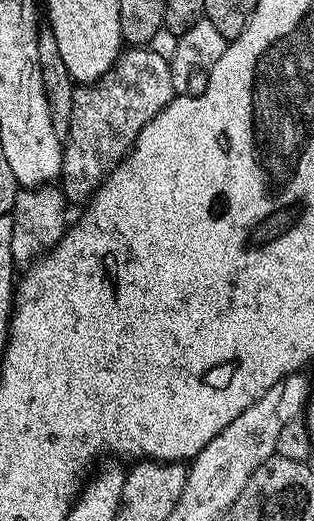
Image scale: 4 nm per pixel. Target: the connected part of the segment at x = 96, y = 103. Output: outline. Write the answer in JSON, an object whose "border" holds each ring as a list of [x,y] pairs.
{"border":[[[152,46],[125,47],[109,72],[93,79],[89,88],[76,88],[58,180],[69,205],[83,206],[92,199],[104,179],[132,149],[140,131],[177,95],[169,57],[154,49]]]}

